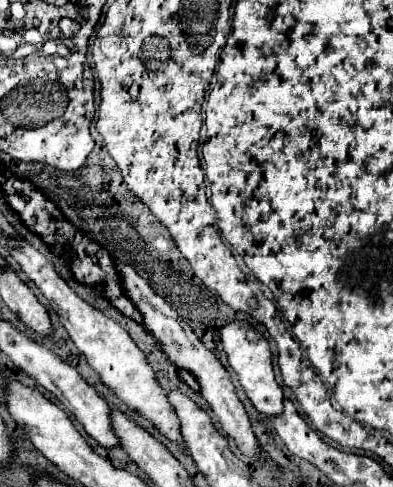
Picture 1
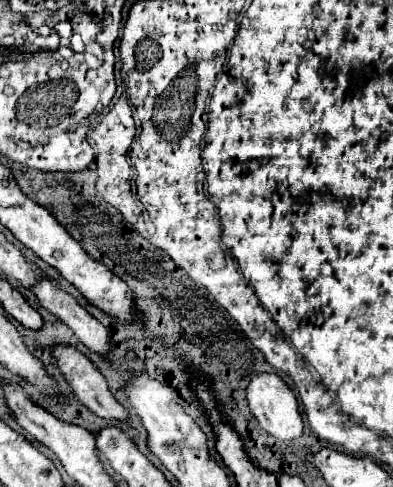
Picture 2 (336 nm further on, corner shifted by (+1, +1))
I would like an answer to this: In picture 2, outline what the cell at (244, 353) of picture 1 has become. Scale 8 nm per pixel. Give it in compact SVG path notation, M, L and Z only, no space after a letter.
M260 373L254 375L246 389L246 399L250 405L252 415L258 419L260 427L266 429L270 435L274 435L280 441L292 441L302 435L302 415L298 411L298 401L294 393L288 389L288 385L276 375L276 373Z

